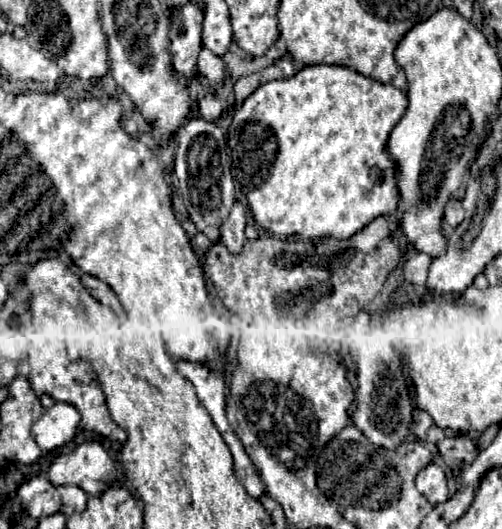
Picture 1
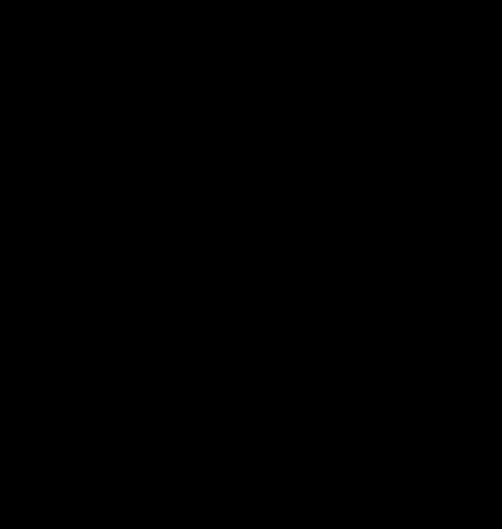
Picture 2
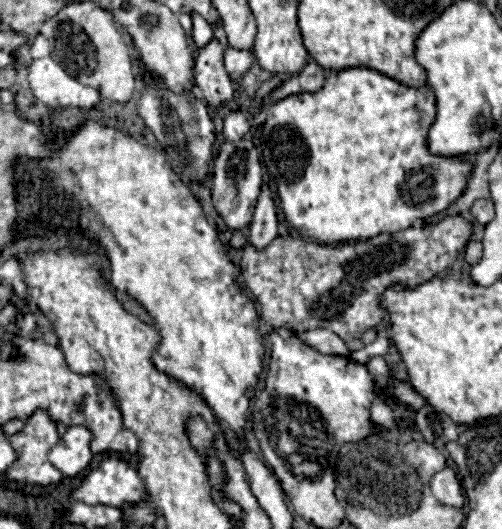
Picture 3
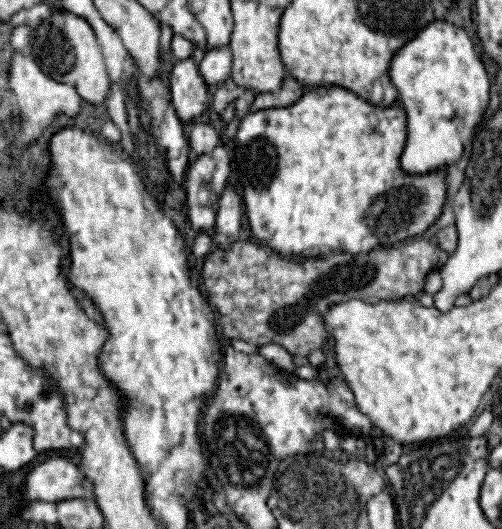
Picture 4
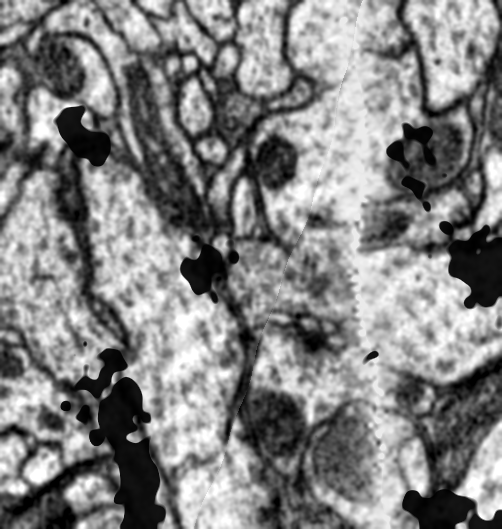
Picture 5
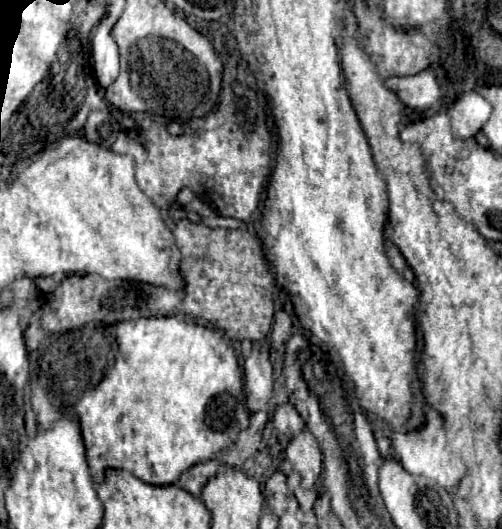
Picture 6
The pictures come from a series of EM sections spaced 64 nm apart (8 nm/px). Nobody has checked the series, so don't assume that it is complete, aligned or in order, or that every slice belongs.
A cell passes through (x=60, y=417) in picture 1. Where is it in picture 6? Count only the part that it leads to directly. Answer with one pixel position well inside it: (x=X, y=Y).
(x=467, y=112)

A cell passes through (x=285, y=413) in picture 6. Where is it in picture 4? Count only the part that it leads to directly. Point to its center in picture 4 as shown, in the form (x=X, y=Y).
(x=204, y=138)

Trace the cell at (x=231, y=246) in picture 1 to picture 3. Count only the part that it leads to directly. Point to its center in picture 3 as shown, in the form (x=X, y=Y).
(x=263, y=231)

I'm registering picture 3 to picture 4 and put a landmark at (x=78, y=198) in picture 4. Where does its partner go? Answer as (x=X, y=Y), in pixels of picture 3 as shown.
(x=114, y=201)

